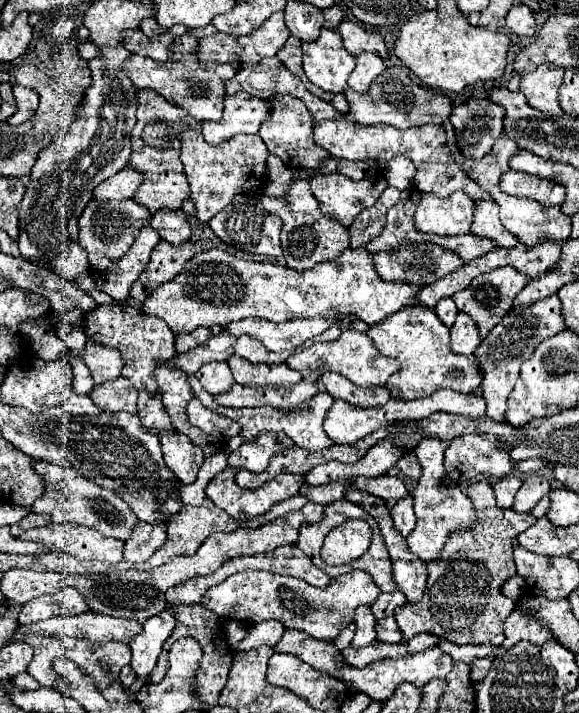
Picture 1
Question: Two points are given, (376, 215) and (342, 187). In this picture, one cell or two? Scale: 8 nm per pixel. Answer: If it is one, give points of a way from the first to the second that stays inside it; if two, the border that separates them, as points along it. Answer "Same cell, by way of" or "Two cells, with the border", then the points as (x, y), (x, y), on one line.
Two cells, with the border (348, 227), (354, 222), (356, 215), (359, 215), (364, 209), (372, 207), (389, 186)

